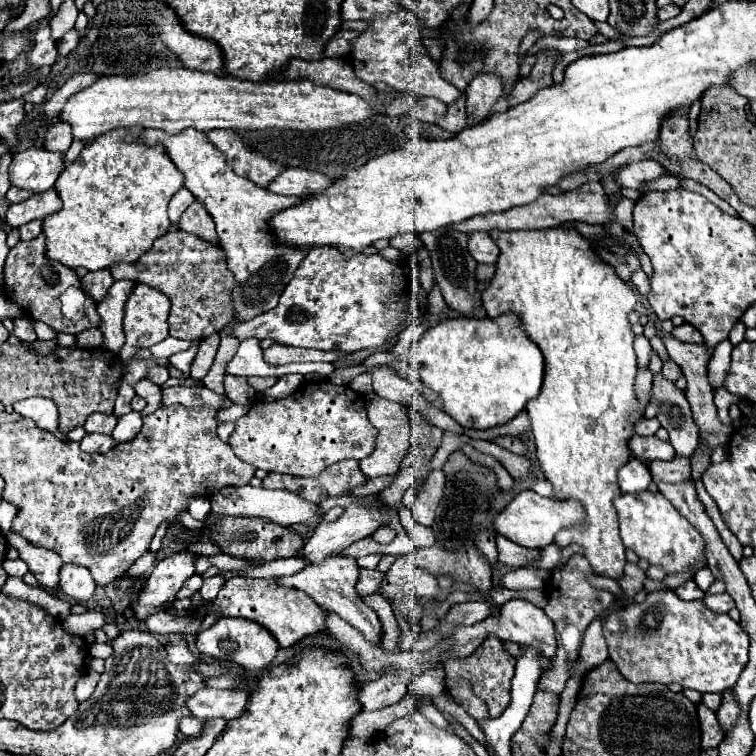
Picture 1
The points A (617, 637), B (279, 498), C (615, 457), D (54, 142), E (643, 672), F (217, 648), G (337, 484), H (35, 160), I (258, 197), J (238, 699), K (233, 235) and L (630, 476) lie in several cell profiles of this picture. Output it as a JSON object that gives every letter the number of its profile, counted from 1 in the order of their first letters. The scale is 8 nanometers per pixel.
{"A":1,"B":2,"C":3,"D":4,"E":1,"F":5,"G":6,"H":7,"I":8,"J":9,"K":8,"L":10}

